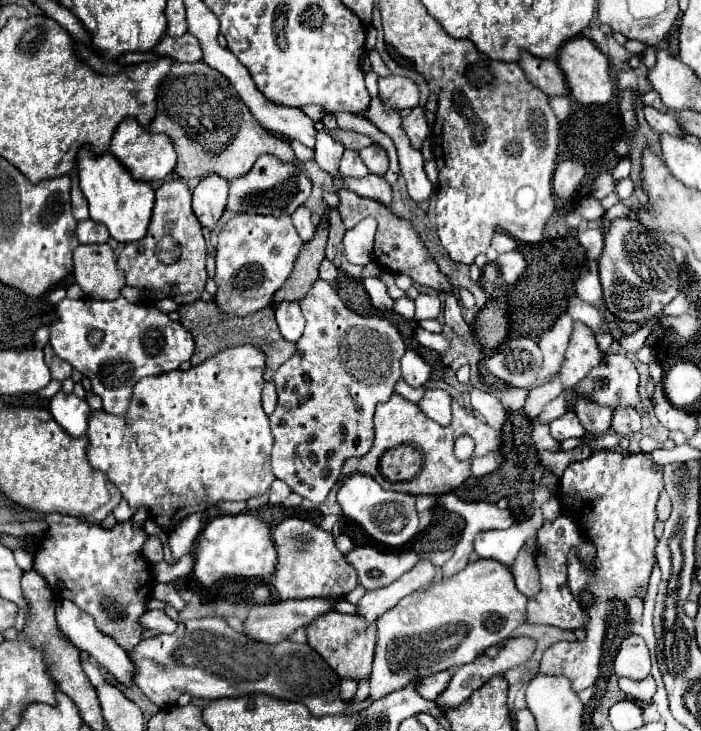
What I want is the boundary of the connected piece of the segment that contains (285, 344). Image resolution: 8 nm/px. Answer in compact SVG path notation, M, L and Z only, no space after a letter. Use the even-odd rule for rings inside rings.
M196 299L190 305L182 305L178 309L178 313L180 313L180 323L194 335L194 341L196 341L196 351L194 351L194 355L190 359L192 365L200 365L206 359L210 359L212 355L216 355L216 353L220 353L220 351L224 351L228 347L254 345L254 347L264 349L264 353L266 353L266 373L264 373L264 381L270 381L272 379L272 373L284 361L288 361L296 353L294 343L286 341L280 335L278 325L274 321L274 309L272 307L264 307L264 311L256 311L256 313L244 317L244 319L236 319L234 315L224 315L224 311L220 311L220 307L216 307L214 301L206 303L202 299Z

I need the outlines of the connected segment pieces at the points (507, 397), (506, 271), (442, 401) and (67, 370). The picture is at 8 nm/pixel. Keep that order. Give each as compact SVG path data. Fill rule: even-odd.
M508 389L504 395L502 395L502 405L508 409L508 407L524 407L524 401L528 397L528 389Z
M512 251L512 253L502 253L498 255L498 267L502 271L502 277L508 285L516 283L516 279L524 273L526 269L526 259L518 253L518 251Z
M428 389L424 399L418 405L430 419L438 421L442 427L448 427L450 419L452 419L450 401L452 401L452 397L446 391L442 391L442 389Z
M50 345L44 347L44 355L46 355L46 363L50 367L50 373L52 373L52 379L58 379L58 381L64 381L72 375L72 365L70 363L64 363L54 351Z

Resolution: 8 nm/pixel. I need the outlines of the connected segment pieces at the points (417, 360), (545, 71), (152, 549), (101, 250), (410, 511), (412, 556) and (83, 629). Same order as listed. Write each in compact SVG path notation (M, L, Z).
M406 351L402 357L402 379L412 385L420 387L430 379L430 365L416 353L416 351Z
M522 53L520 63L518 63L528 81L538 87L540 91L544 91L546 95L570 95L564 73L560 71L558 63L554 59L538 59L530 53Z
M150 537L150 539L146 541L146 545L144 545L144 555L146 555L148 563L156 565L156 563L158 563L158 561L164 557L164 547L162 547L160 539Z
M108 243L74 249L74 279L86 297L98 301L118 299L124 287L124 275L120 275L114 249Z
M370 475L346 477L338 491L338 503L344 517L360 523L366 533L370 533L380 543L398 547L408 543L418 533L418 511L414 507L414 497L396 491L384 491Z
M354 547L344 559L356 569L358 581L366 589L380 589L396 581L400 575L410 571L418 561L418 553L380 553L374 547Z
M62 599L62 601L58 601L58 605L56 605L56 621L58 621L58 627L60 627L64 633L68 633L68 637L70 637L70 641L72 641L72 645L74 645L76 649L86 651L96 663L100 663L104 669L108 669L114 679L118 679L118 681L120 681L122 685L126 685L126 687L132 687L132 679L134 679L134 671L136 671L136 669L132 667L132 661L128 659L128 655L124 653L124 649L122 649L112 637L108 637L108 635L104 635L104 633L100 633L100 631L96 629L96 625L92 623L92 617L90 617L88 613L80 611L80 607L76 607L72 601Z

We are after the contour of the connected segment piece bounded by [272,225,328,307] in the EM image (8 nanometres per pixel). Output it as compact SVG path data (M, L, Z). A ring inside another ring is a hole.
M328 225L316 227L314 239L304 245L294 271L290 273L286 283L280 287L280 291L276 291L272 307L276 307L282 301L300 301L304 299L304 295L308 295L308 291L312 289L312 283L318 279L318 269L324 259L324 247L328 239L326 229Z

